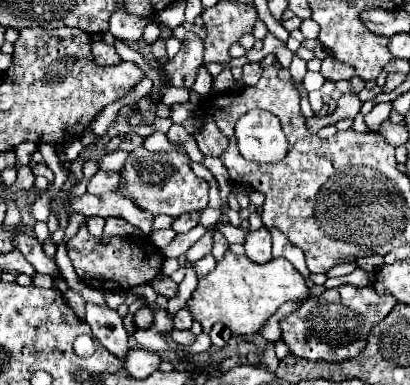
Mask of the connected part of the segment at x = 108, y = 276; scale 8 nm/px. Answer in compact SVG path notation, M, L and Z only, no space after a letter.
M80 226L74 238L68 242L68 256L74 264L76 274L86 286L92 286L96 290L108 292L108 290L128 290L140 284L146 284L154 280L162 272L162 254L160 250L148 240L148 238L112 238L110 244L100 244L98 238L92 238L88 234L86 226Z

